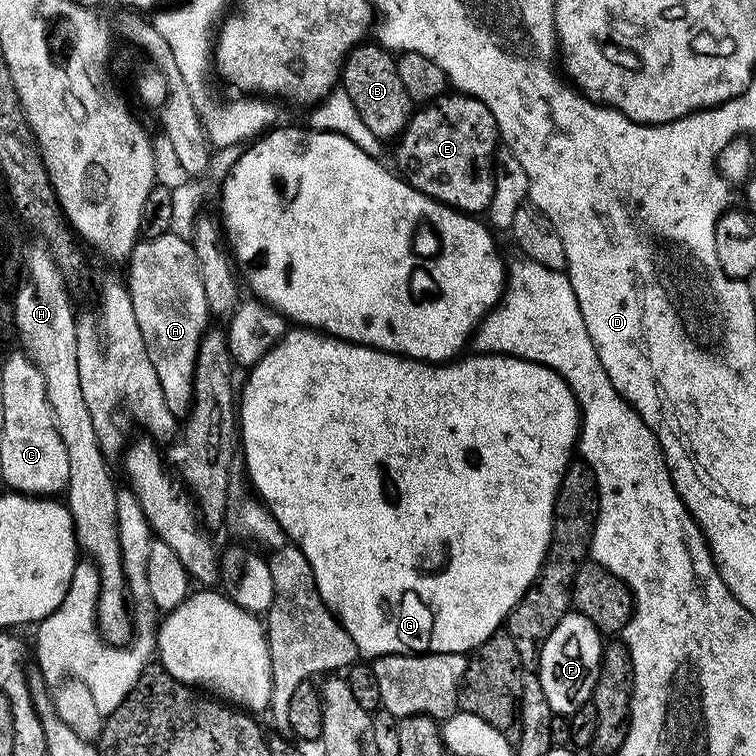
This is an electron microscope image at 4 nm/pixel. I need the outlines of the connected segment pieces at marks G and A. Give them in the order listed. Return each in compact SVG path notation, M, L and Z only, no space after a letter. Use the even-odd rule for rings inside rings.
M303 326L293 327L285 332L284 337L259 360L248 374L248 385L244 388L238 400L238 431L242 445L242 459L247 468L247 477L255 495L263 501L265 507L272 512L274 518L281 523L289 541L306 554L316 579L321 597L326 606L340 620L357 644L359 651L365 657L375 658L384 655L402 655L404 653L434 653L434 652L462 652L471 653L482 642L501 631L507 621L513 606L524 597L524 591L536 580L544 555L548 552L548 543L552 540L552 519L556 516L556 495L564 477L564 471L573 463L574 453L578 448L580 438L580 403L574 398L570 386L558 373L550 370L550 366L523 360L517 356L504 356L493 352L465 355L451 362L442 364L427 364L425 360L409 360L398 356L394 352L384 352L380 348L366 348L362 344L352 344L349 340L337 340L320 330L313 330Z
M169 230L163 232L161 236L136 241L126 261L126 287L150 362L154 362L154 374L158 374L162 394L166 394L166 406L170 406L177 418L184 418L192 403L192 379L198 348L210 327L210 313L191 239L179 237Z

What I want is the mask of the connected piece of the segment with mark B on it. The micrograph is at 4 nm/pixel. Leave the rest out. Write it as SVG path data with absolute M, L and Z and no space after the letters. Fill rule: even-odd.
M361 42L352 49L348 59L344 62L344 71L342 73L342 90L354 102L358 114L362 114L362 122L375 136L379 132L392 132L396 135L398 128L404 128L400 124L400 110L414 110L414 102L410 94L406 94L406 86L402 86L402 78L398 78L398 66L396 65L396 56L383 48L378 42Z

